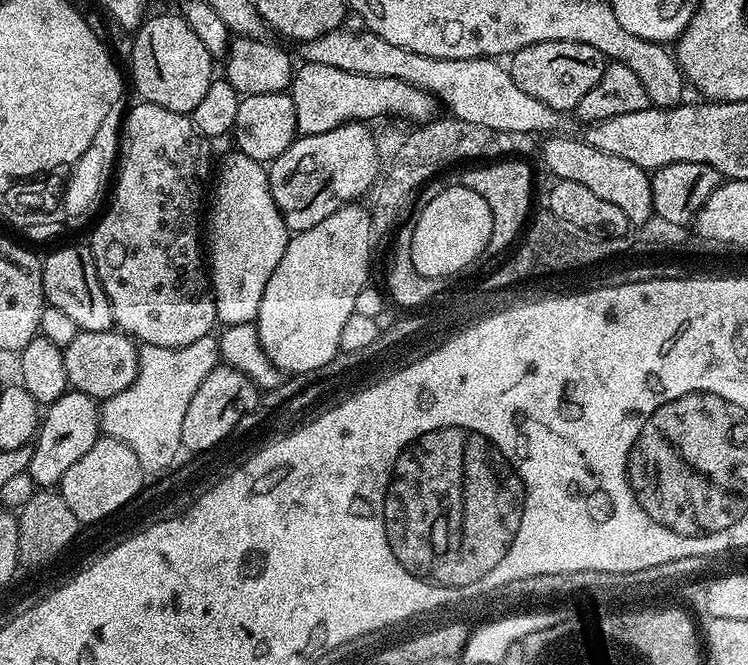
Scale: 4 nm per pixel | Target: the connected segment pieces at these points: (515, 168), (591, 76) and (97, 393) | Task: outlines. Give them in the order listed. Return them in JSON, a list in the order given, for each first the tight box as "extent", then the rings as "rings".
[{"extent":[459,160,532,256],"rings":[[[500,160],[497,164],[484,164],[481,168],[468,166],[459,183],[465,184],[474,194],[482,194],[486,198],[486,206],[490,206],[490,214],[494,218],[494,230],[490,234],[487,255],[496,256],[513,247],[521,239],[530,217],[532,208],[532,168],[524,160]]]},{"extent":[510,40,606,114],"rings":[[[569,40],[531,44],[518,49],[510,57],[510,71],[514,82],[518,82],[519,89],[530,94],[530,98],[538,98],[538,102],[546,102],[546,106],[565,114],[571,113],[578,106],[578,102],[582,102],[582,98],[586,98],[586,94],[602,78],[605,67],[606,57],[597,48]]]},{"extent":[64,330,139,402],"rings":[[[119,330],[111,332],[77,331],[74,342],[64,349],[66,362],[66,378],[75,391],[86,394],[97,402],[110,399],[131,385],[139,370],[139,354],[137,341],[125,336]]]}]

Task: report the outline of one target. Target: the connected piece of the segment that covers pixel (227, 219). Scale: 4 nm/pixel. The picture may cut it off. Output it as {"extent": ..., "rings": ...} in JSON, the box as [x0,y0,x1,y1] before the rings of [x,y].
{"extent":[206,150,290,325],"rings":[[[238,150],[219,161],[214,172],[216,189],[211,189],[210,204],[212,209],[206,212],[206,264],[210,269],[212,293],[216,303],[216,318],[221,325],[251,324],[258,314],[258,306],[262,302],[262,294],[266,290],[266,282],[270,282],[270,274],[282,262],[282,254],[286,254],[286,246],[290,233],[278,206],[274,202],[274,194],[270,194],[268,168],[261,161],[246,158]]]}

